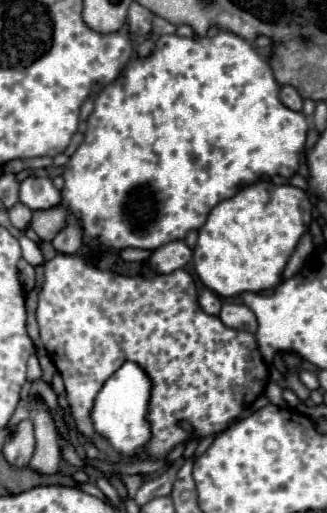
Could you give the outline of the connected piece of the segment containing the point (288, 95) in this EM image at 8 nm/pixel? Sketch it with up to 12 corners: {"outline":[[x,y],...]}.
{"outline":[[282,86],[280,100],[302,112],[302,98],[292,86]]}

